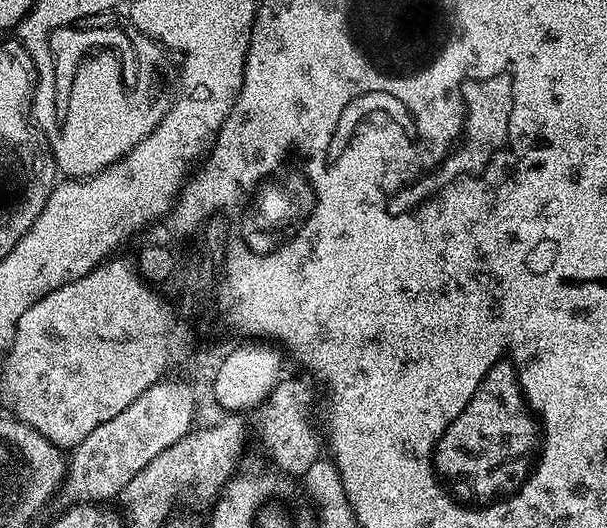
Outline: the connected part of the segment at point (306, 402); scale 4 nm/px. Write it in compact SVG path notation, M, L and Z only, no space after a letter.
M309 378L304 379L305 380L282 379L281 382L276 385L267 403L259 412L259 414L261 414L261 444L265 447L266 454L273 459L272 467L290 478L300 478L307 470L307 466L311 466L311 462L315 462L323 452L322 437L321 440L317 437L317 428L313 425L314 381Z

